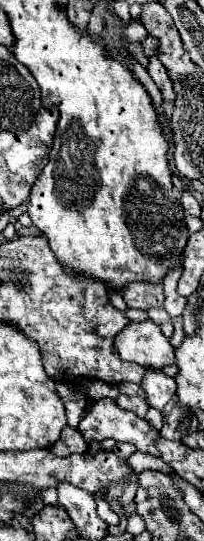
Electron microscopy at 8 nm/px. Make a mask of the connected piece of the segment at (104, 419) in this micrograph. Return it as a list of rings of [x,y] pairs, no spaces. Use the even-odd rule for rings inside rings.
[[[104,397],[90,401],[78,423],[78,431],[86,441],[104,441],[108,437],[116,441],[134,443],[138,451],[158,455],[154,439],[160,435],[148,425],[146,419],[140,419],[132,411],[120,409],[112,399]]]

